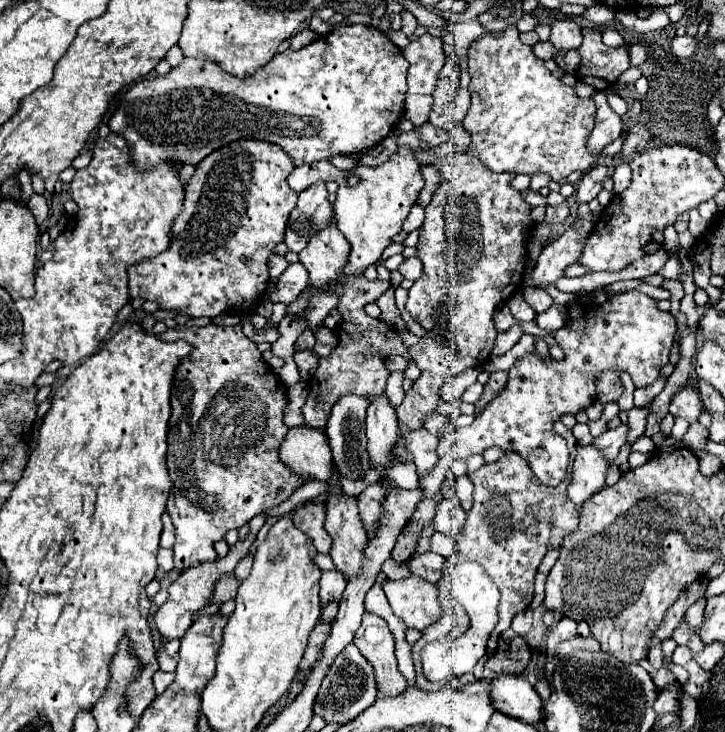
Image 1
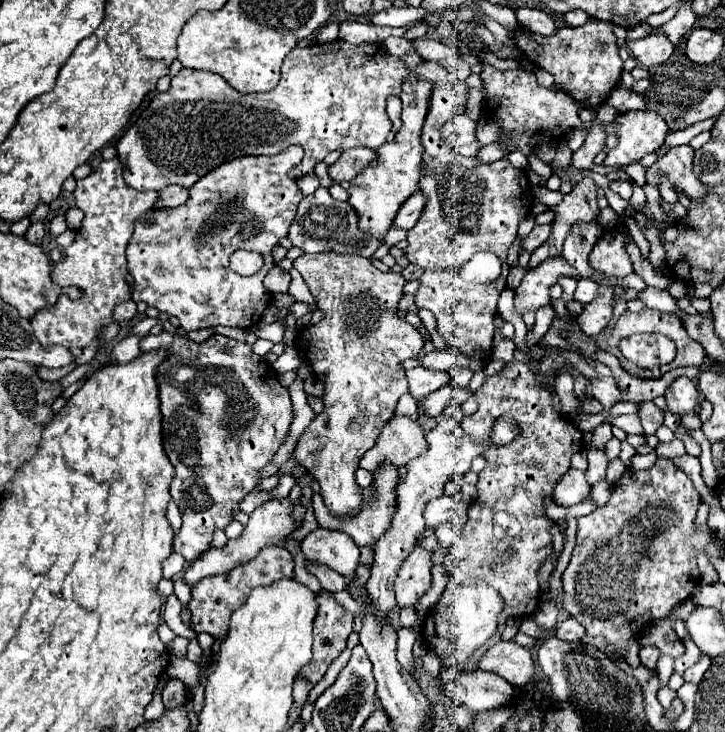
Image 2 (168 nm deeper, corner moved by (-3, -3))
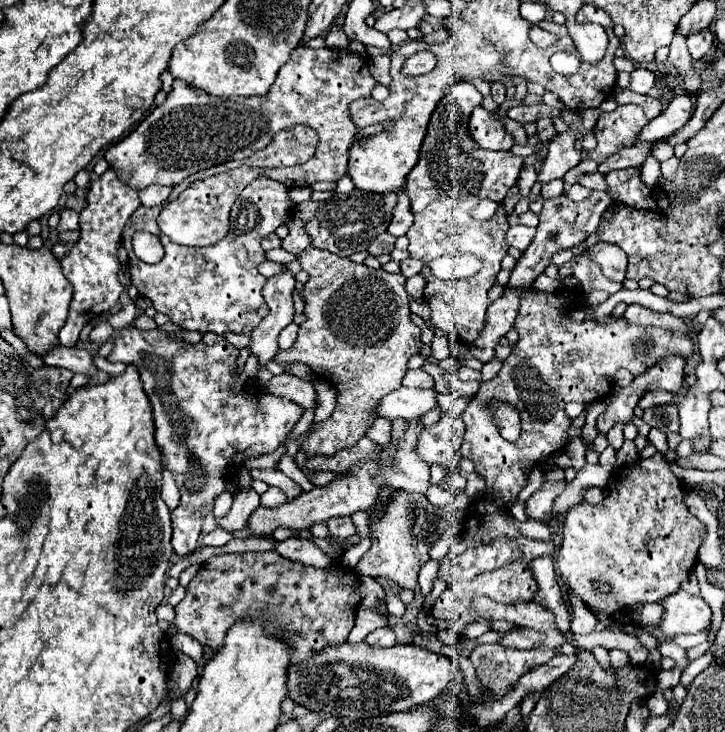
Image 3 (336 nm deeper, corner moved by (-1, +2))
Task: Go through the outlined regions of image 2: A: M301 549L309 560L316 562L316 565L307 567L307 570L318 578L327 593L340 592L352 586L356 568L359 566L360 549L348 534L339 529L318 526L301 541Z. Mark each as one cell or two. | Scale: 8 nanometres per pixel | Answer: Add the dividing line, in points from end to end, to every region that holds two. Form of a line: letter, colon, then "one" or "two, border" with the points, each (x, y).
A: two, border (316, 564), (322, 563), (337, 571), (344, 578), (347, 586)

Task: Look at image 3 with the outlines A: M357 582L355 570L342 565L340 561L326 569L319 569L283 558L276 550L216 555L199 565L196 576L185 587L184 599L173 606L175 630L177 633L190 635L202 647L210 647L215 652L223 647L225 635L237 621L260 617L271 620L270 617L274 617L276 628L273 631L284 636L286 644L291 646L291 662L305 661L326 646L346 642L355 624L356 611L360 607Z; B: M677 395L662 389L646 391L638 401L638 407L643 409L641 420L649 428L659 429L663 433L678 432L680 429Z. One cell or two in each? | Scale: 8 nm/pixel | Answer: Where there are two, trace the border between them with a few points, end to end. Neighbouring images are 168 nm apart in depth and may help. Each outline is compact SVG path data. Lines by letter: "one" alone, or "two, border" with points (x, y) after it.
A: one
B: two, border (675, 401), (647, 406), (643, 409)

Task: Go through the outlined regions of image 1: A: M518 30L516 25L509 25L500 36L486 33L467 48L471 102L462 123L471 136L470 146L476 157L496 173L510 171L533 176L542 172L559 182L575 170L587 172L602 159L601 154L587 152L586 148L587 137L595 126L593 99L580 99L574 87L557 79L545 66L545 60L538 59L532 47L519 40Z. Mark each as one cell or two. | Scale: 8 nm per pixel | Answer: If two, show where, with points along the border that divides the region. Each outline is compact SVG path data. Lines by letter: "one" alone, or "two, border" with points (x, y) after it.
A: one

